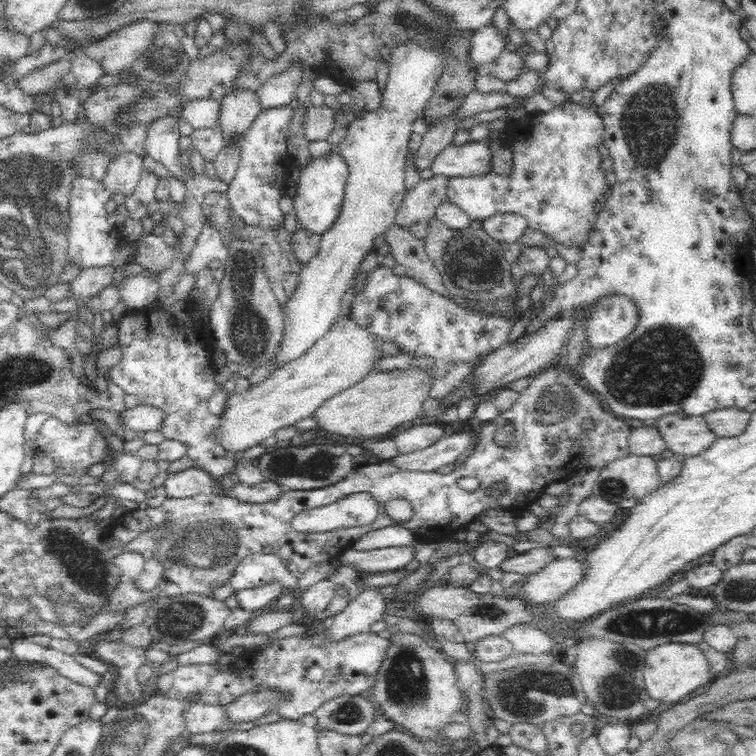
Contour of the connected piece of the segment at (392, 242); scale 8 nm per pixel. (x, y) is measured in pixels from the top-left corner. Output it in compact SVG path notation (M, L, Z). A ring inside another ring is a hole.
M393 225L383 234L390 246L389 253L394 262L405 270L405 276L420 282L426 289L450 298L452 294L446 289L442 276L433 261L425 252L422 239L416 238L409 228Z

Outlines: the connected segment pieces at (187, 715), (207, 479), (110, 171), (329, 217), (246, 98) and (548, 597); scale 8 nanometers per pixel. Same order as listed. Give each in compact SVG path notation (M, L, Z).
M192 703L182 714L185 731L189 734L205 734L225 729L225 708Z
M200 467L170 472L163 483L167 498L187 498L203 493L213 493L215 478Z
M121 151L108 163L103 185L111 193L121 193L124 197L131 195L143 169L143 157L134 152Z
M333 151L327 155L313 156L312 160L301 168L296 180L292 216L297 219L300 230L322 236L334 225L338 214L341 214L348 169L344 159Z
M233 88L223 96L220 103L223 142L232 134L240 134L250 128L262 110L257 90L251 88Z
M555 557L538 572L532 572L521 582L526 592L526 603L544 604L560 598L582 580L582 563L574 558Z

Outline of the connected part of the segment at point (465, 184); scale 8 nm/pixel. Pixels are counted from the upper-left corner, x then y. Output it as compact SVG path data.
M592 100L589 104L582 105L573 103L571 108L554 108L549 112L534 115L532 122L528 124L528 130L530 132L524 132L524 136L519 141L515 141L512 144L511 152L513 153L513 167L510 175L501 175L492 171L491 173L485 174L484 176L471 176L471 177L454 177L449 178L446 182L446 194L448 200L458 206L465 214L470 218L470 221L484 221L485 219L491 218L499 213L518 212L518 214L524 216L527 219L528 227L532 230L539 230L545 235L550 235L554 238L556 243L562 244L567 248L574 246L581 248L588 239L588 236L594 227L594 222L597 220L597 214L595 212L596 203L602 198L602 196L608 192L605 192L608 186L605 185L605 173L601 168L602 158L599 154L599 145L603 143L602 132L603 132L602 117L598 114L598 105Z

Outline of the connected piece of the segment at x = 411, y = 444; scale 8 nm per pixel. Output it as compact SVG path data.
M434 422L414 424L409 429L395 433L391 436L398 452L408 454L432 446L434 442L445 436L443 427Z

